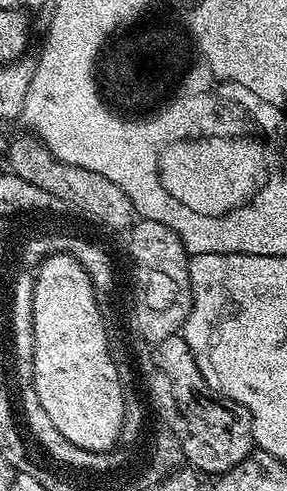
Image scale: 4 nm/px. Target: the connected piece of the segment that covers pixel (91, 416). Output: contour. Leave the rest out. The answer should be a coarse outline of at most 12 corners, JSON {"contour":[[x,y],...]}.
{"contour":[[79,260],[33,280],[35,396],[58,438],[111,448],[117,374]]}

